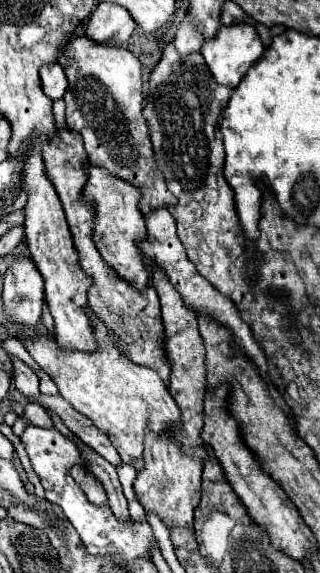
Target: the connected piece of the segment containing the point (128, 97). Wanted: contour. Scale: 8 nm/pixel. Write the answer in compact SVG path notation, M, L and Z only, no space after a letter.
M88 37L72 39L66 45L66 49L62 51L62 57L58 59L58 63L62 65L62 69L68 77L68 89L64 95L66 123L68 123L70 131L74 131L82 137L88 159L94 165L114 173L116 177L122 177L130 185L134 185L142 193L142 205L144 205L142 213L144 215L150 215L154 209L160 209L160 207L176 205L178 199L168 191L164 173L156 165L148 121L142 115L144 101L146 101L144 91L142 91L142 63L128 49L120 49L120 47L112 47L112 45L98 45L98 43L90 41Z

